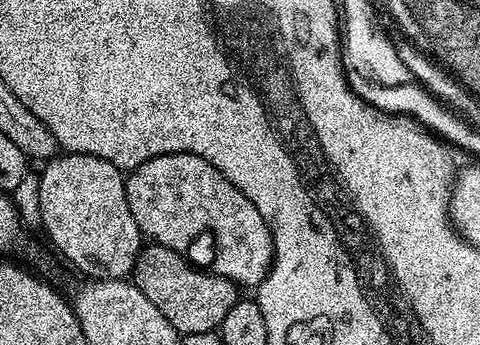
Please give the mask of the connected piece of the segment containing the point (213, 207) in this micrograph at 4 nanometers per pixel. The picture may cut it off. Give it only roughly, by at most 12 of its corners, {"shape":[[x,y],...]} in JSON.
{"shape":[[210,161],[127,172],[145,240],[184,253],[203,231],[215,274],[255,289],[272,268],[262,213]]}

